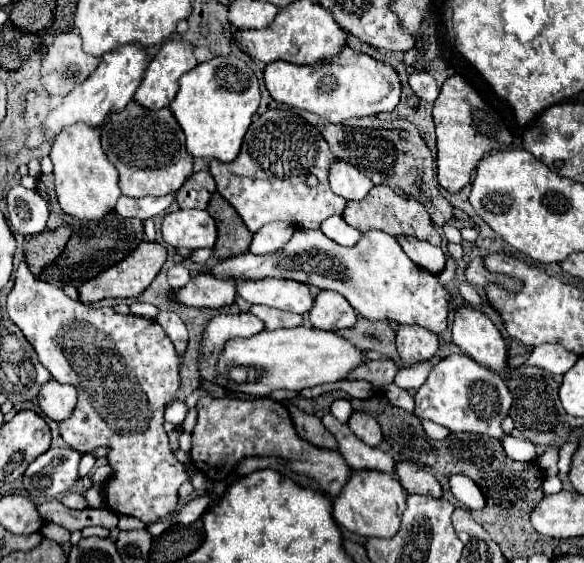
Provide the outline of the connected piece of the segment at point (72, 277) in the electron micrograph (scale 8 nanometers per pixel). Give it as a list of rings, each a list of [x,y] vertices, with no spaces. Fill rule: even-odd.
[[[41,176],[37,190],[51,204],[49,222],[63,222],[63,224],[69,224],[73,230],[71,240],[69,240],[67,248],[63,250],[63,256],[59,256],[51,266],[47,266],[47,272],[43,270],[43,274],[41,274],[41,280],[45,280],[49,284],[55,284],[59,288],[63,288],[65,284],[71,284],[71,286],[79,288],[83,282],[95,278],[99,272],[103,272],[103,270],[115,266],[117,262],[121,262],[123,258],[127,258],[145,240],[143,222],[139,218],[125,220],[125,218],[117,216],[115,212],[109,212],[101,222],[81,222],[81,220],[75,220],[73,216],[63,214],[57,206],[51,176]]]

